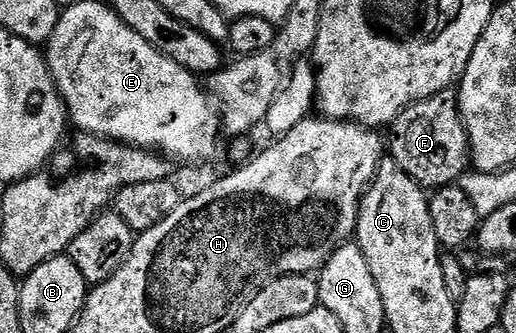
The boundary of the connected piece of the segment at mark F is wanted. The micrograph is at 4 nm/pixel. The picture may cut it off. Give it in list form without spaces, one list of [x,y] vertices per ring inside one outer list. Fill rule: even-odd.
[[[444,91],[424,101],[418,101],[400,115],[390,126],[389,157],[417,184],[431,191],[454,186],[469,169],[467,128],[459,114],[456,94]]]

